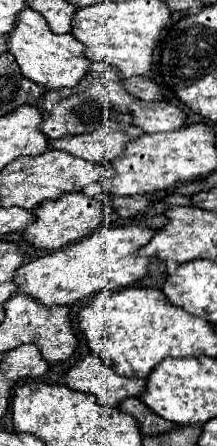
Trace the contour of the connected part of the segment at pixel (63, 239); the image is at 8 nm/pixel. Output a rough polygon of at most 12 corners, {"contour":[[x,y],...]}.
{"contour":[[83,192],[33,208],[23,242],[59,250],[99,228],[109,208]]}

